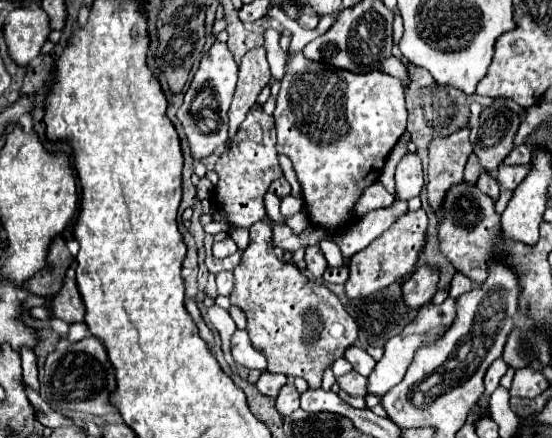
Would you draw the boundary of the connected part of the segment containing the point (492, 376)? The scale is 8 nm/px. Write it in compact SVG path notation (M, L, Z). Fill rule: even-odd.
M495 359L495 361L489 365L487 375L485 375L485 395L483 395L485 401L487 401L489 395L499 387L499 381L501 381L501 377L505 375L505 371L507 371L507 363L505 363L503 359Z

